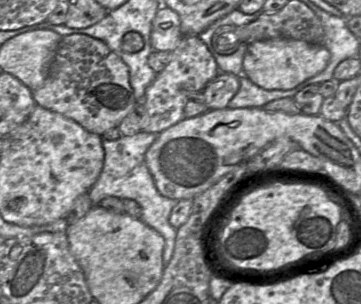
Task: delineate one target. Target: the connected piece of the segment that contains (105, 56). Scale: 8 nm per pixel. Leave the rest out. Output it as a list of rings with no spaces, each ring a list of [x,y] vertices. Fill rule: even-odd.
[[[85,34],[61,39],[44,84],[32,94],[37,105],[60,113],[100,136],[118,127],[136,104],[128,66],[103,41]]]

